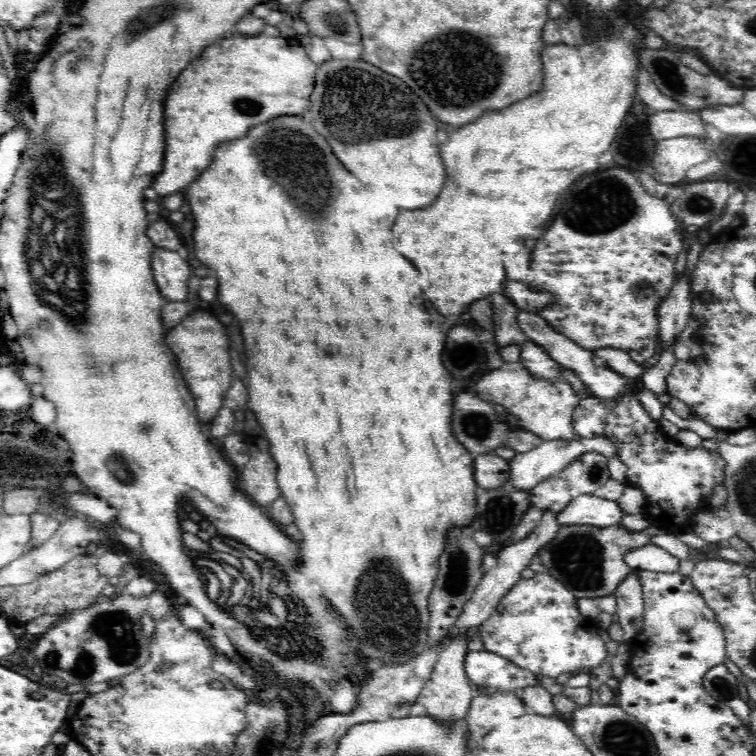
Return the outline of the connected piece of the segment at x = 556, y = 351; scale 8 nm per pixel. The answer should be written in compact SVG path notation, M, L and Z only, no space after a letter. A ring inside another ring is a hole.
M518 310L518 324L521 326L522 332L526 335L528 341L533 341L538 346L541 346L543 350L561 366L572 370L582 382L585 383L586 392L588 395L601 398L608 402L610 405L619 396L624 396L623 392L629 389L626 379L621 374L614 372L610 367L598 367L592 362L595 353L586 350L578 346L573 340L570 340L567 336L556 332L544 318L540 315L532 312L526 312L525 310Z

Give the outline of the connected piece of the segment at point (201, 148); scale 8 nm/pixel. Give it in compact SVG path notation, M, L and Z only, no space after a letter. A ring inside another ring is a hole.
M240 36L238 40L226 38L220 44L208 46L198 62L190 62L184 72L176 78L170 92L166 92L164 112L166 112L166 160L164 172L156 176L152 183L157 194L162 197L176 194L188 184L192 184L214 160L214 148L218 144L238 140L246 136L252 126L264 124L266 120L284 114L306 114L310 108L310 94L314 90L314 80L319 65L308 58L306 48L274 36Z

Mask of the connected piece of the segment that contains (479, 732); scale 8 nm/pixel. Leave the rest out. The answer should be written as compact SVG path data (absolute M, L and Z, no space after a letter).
M482 694L471 702L466 720L468 740L477 741L498 724L527 714L525 703L512 694Z

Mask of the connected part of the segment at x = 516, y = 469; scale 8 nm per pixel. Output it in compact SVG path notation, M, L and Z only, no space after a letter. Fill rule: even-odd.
M604 435L587 439L580 437L580 440L558 439L542 441L535 449L525 453L516 453L515 457L508 460L508 465L510 465L509 482L518 490L530 490L548 477L557 476L570 462L578 460L586 452L597 452L606 458L612 458L617 453L617 444Z

